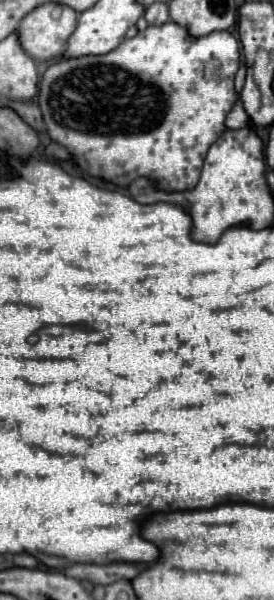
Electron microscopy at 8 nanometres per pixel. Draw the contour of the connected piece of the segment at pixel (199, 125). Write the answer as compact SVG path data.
M165 22L161 26L149 26L147 30L139 32L135 38L123 40L115 50L111 50L107 54L63 58L63 60L51 64L41 78L37 104L43 112L43 120L47 124L47 132L51 136L51 140L61 144L63 148L67 148L67 152L75 158L75 162L81 166L81 170L89 172L91 176L109 180L117 186L129 186L129 182L133 182L137 176L147 176L147 178L153 178L163 190L179 190L181 192L181 190L191 190L199 182L199 174L201 174L203 160L207 156L209 146L227 130L225 118L231 112L231 108L235 106L235 102L239 100L239 94L235 92L235 86L233 86L233 76L235 76L239 64L241 64L239 42L231 36L231 32L223 30L223 32L213 32L213 34L201 36L201 38L193 38L187 34L185 28L177 26L175 22Z

